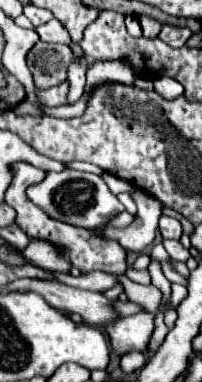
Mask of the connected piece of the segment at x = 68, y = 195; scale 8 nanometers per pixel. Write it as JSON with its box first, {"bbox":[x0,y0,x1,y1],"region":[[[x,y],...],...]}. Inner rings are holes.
{"bbox":[28,169,124,229],"region":[[[64,169],[60,173],[48,173],[46,179],[40,185],[28,187],[28,197],[48,209],[52,217],[60,221],[68,221],[70,225],[76,227],[86,227],[86,229],[100,229],[104,227],[112,217],[124,211],[124,205],[118,201],[118,197],[108,189],[102,177],[94,173],[82,173],[74,169]]]}

